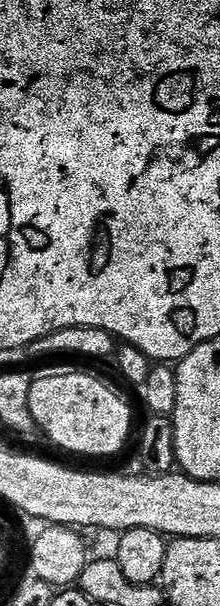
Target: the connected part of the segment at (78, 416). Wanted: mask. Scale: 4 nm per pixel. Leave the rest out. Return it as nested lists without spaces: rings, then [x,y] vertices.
[[[83,372],[32,379],[29,390],[29,410],[33,410],[36,429],[44,432],[53,443],[79,456],[115,456],[127,444],[131,432],[131,412],[127,404],[107,385]]]

